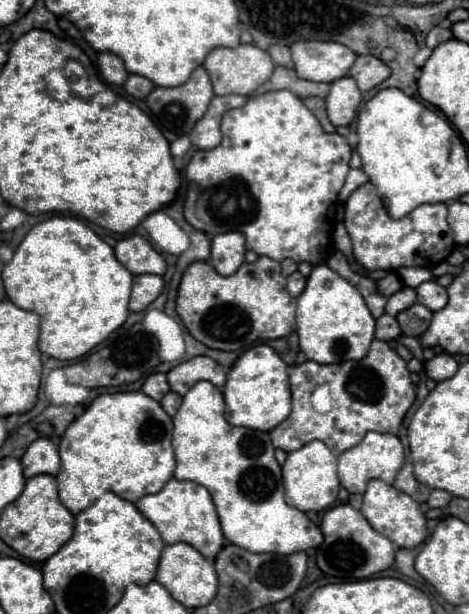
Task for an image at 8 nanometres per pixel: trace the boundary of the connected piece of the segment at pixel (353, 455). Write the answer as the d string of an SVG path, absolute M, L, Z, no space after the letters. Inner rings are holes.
M368 432L360 444L356 444L354 448L350 448L338 456L340 484L348 492L358 492L358 494L362 494L366 490L366 484L374 478L380 478L386 484L392 484L402 462L404 462L404 448L402 448L402 442L394 434Z

